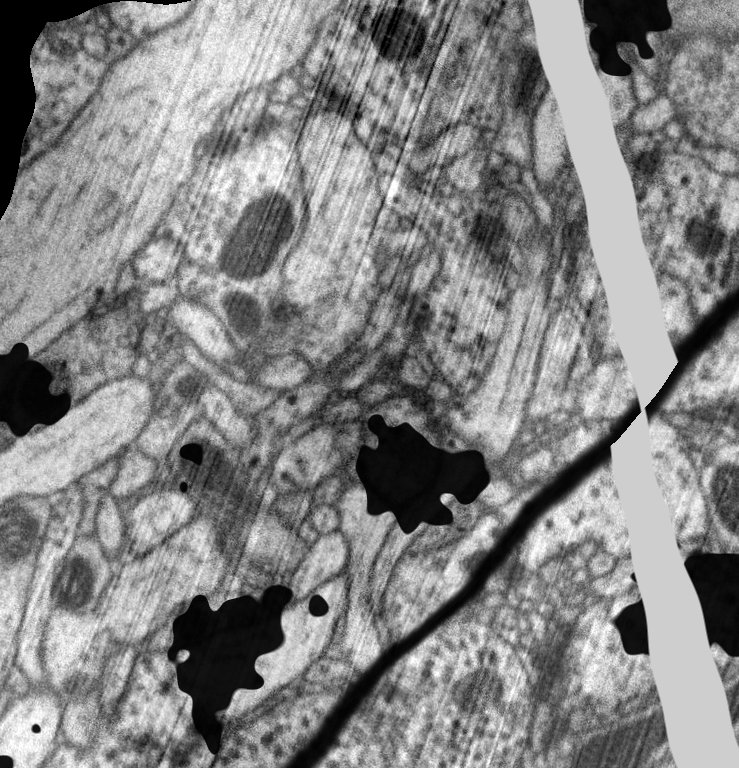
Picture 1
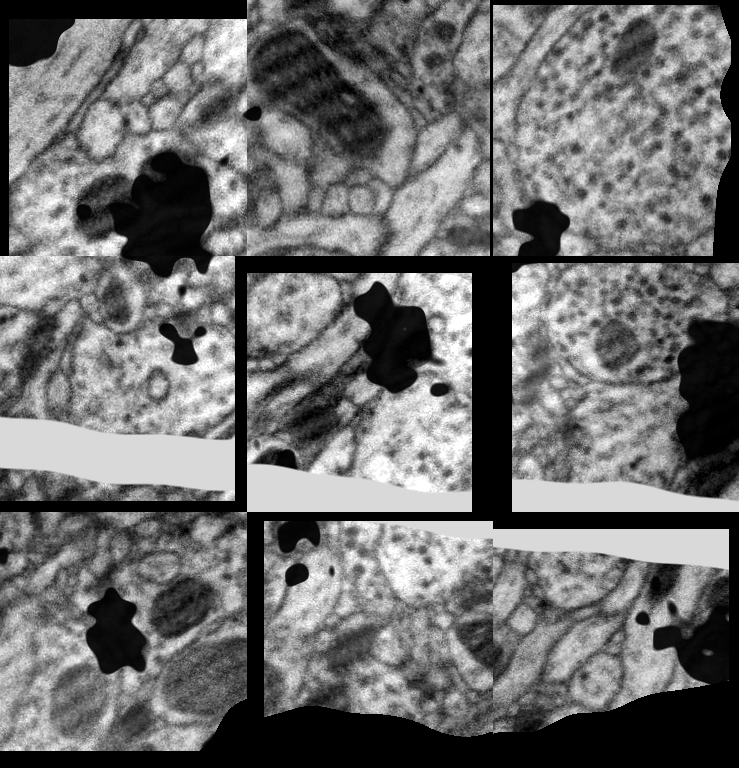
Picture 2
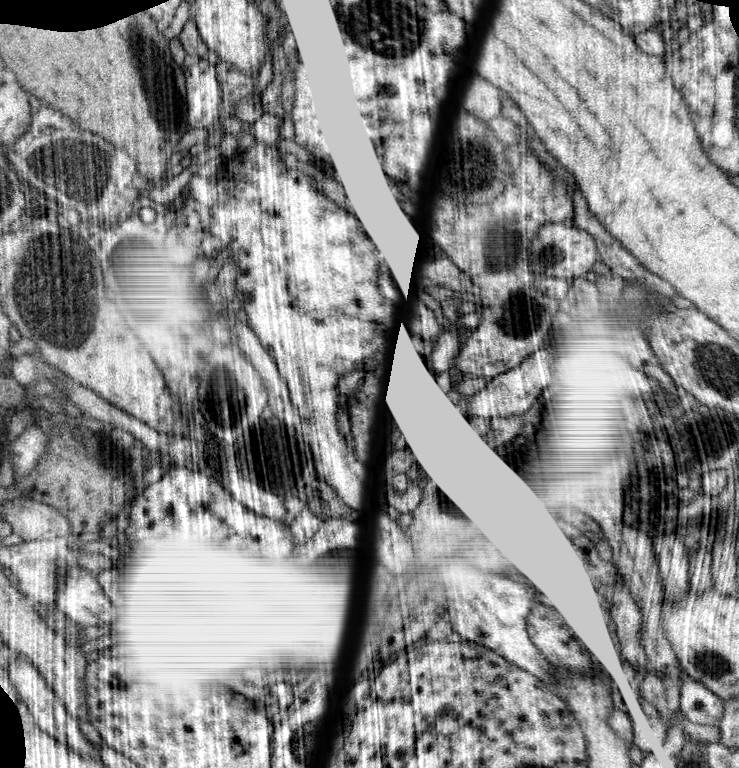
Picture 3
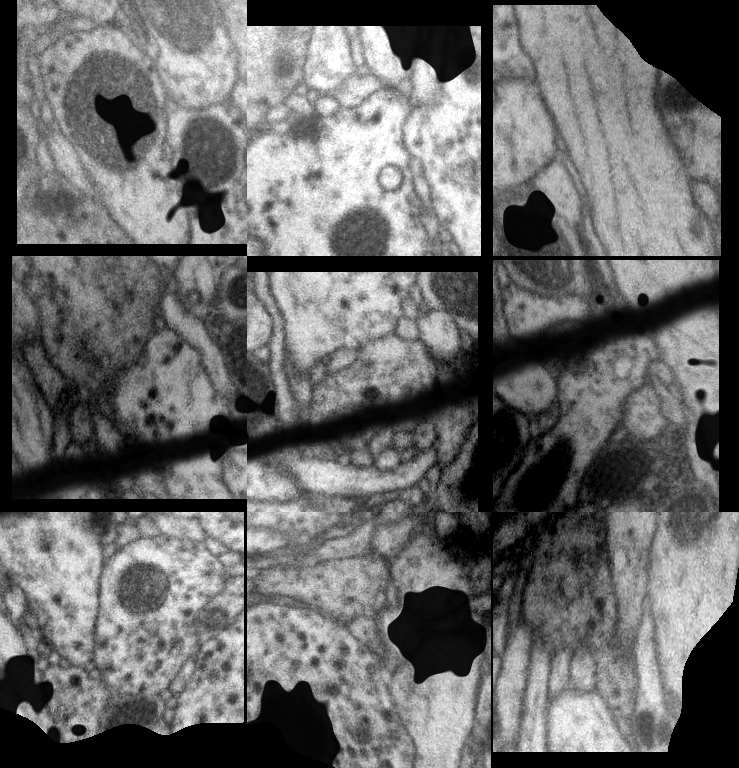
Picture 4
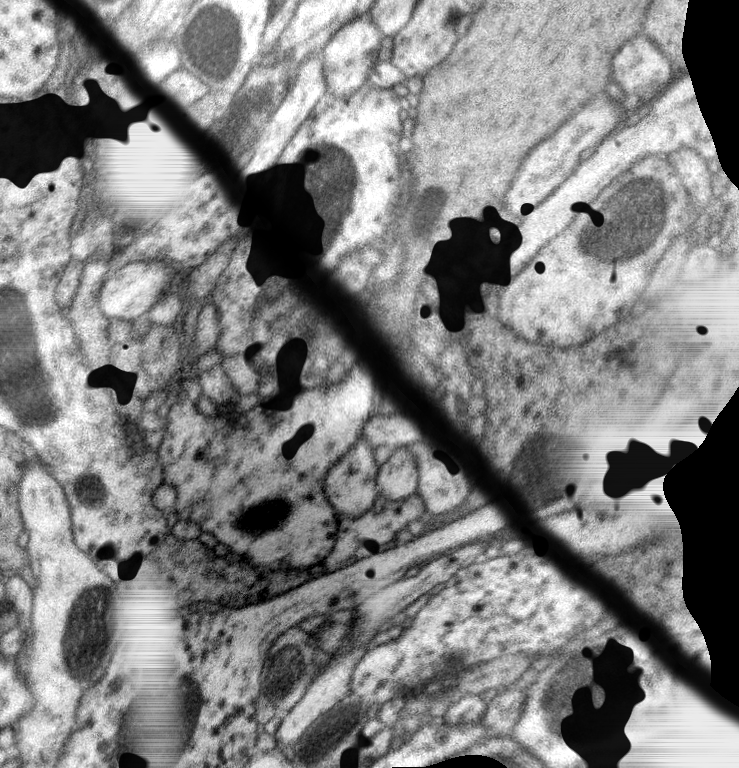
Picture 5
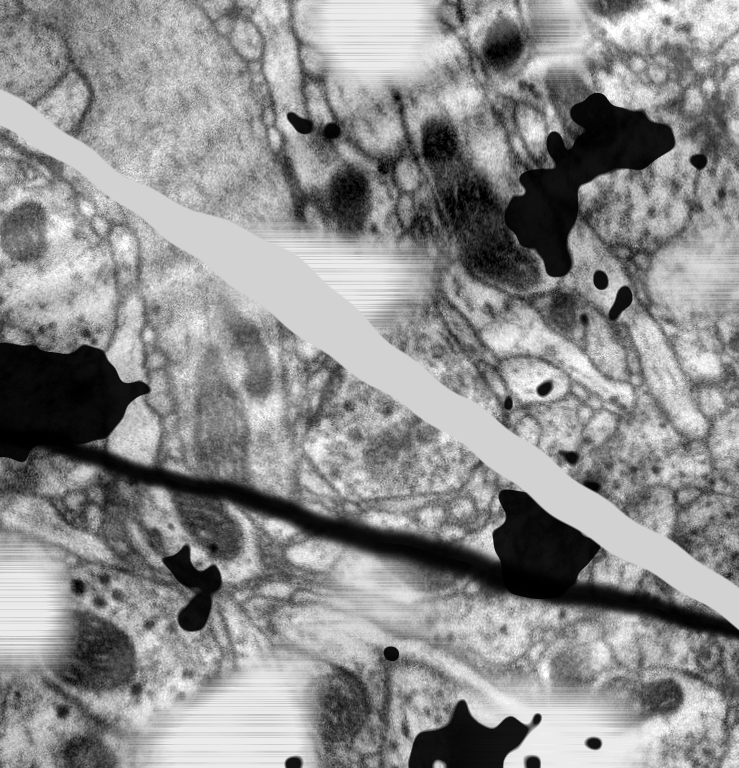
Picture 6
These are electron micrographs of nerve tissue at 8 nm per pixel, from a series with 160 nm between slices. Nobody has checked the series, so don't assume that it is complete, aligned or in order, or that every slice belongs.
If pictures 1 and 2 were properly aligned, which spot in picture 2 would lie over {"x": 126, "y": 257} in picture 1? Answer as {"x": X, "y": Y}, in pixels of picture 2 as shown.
{"x": 89, "y": 83}

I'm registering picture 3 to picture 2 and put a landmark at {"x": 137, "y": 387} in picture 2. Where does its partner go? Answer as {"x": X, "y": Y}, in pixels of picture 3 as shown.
{"x": 295, "y": 263}

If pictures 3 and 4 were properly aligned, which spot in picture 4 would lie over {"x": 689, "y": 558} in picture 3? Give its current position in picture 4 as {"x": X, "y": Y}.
{"x": 558, "y": 606}

